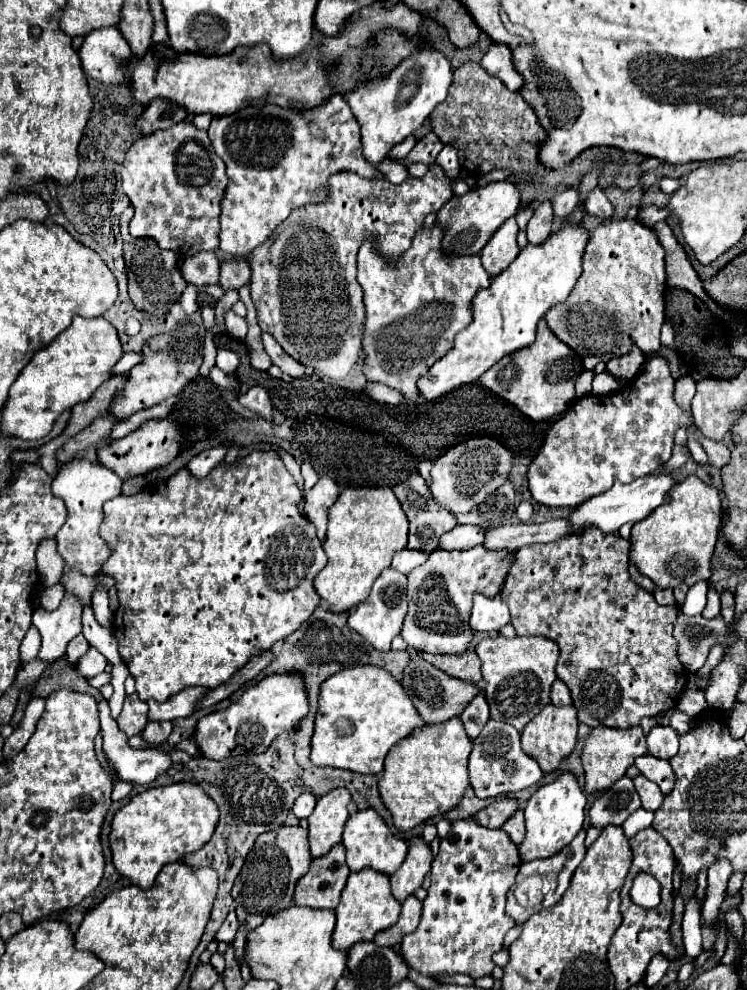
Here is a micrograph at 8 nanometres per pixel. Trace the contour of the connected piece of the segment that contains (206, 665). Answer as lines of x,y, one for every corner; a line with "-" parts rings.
251,450
247,456
239,458
239,462
215,466
201,480
195,478
187,468
179,468
167,480
147,484
137,496
117,496
105,502
103,506
105,518
103,518
99,536
111,548
111,556
103,564
101,572
115,578
115,588
119,596
119,608
115,612
111,630
119,642
119,654
123,662
127,664
127,670
133,674
137,694
143,702
147,700
165,702
167,698
171,698
173,694
189,686
215,688
223,684
227,678
235,674
235,670
243,668
251,656
261,654
263,650
271,648
275,642
285,640
289,634
293,634
321,604
321,596
315,592
313,580
327,564
327,556
325,556
321,540
315,534
315,526
305,516
299,514
299,502
301,502
301,488
297,486
295,478
287,472
279,454
273,450

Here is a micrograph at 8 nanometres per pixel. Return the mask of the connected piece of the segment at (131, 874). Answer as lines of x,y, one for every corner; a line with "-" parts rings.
193,782
149,788
133,796
111,820
109,848
113,854
113,866
123,878
129,878
131,884
149,890
161,866
199,850
211,838
217,818
219,810
215,802

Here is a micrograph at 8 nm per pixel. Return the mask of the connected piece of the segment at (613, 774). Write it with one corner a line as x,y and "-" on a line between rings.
607,726
593,728
585,742
585,750
581,754
583,770
585,770
585,790
587,792
609,790
619,778
625,776
627,768
633,766
635,758
643,756
645,752
647,752
647,746
645,746
645,734
641,726
633,726
627,730
617,730

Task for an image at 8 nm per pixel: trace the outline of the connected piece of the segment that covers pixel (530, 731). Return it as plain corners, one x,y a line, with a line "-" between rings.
545,706
521,732
521,748
539,762
543,772
551,772
559,766
559,762
571,754
577,740
577,710
575,706

